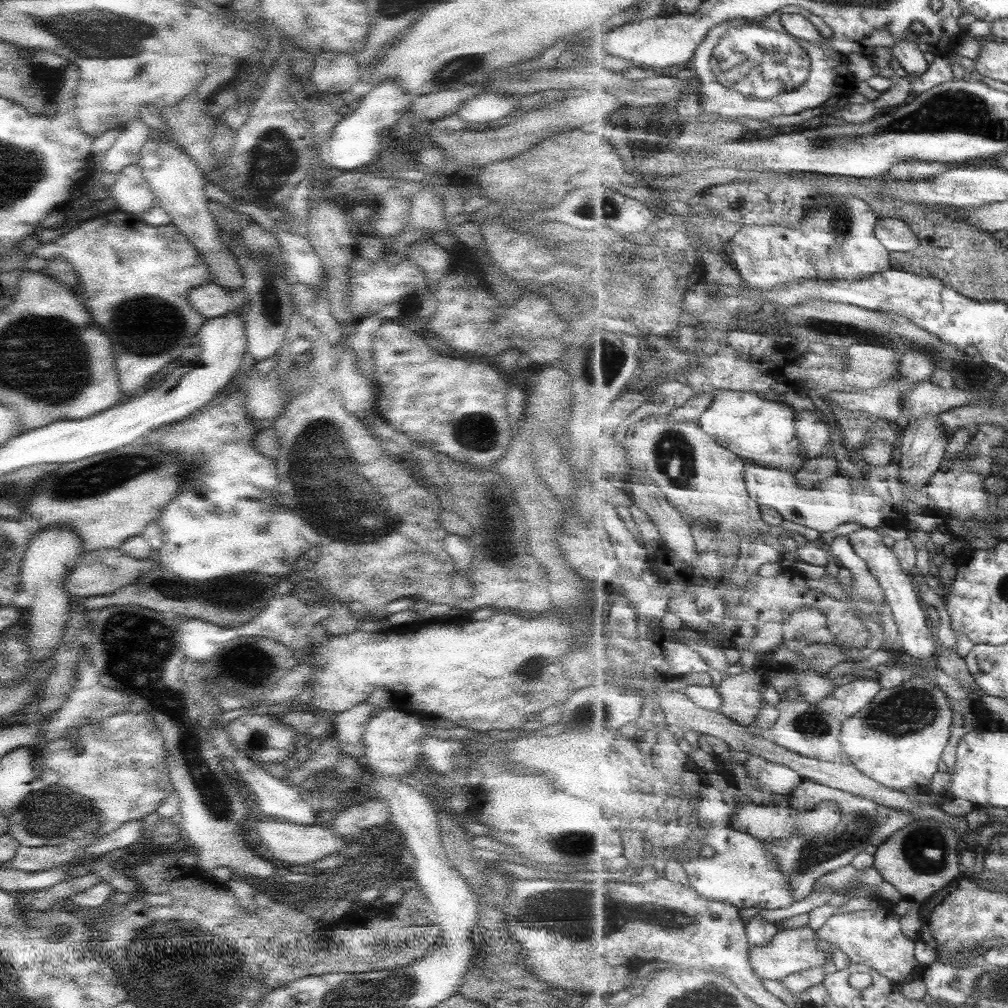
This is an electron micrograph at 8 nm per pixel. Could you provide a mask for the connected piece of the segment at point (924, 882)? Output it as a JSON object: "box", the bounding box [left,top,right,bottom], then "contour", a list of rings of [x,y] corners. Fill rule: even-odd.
{"box":[874,820,961,904],"contour":[[[916,820],[878,848],[874,868],[893,885],[902,898],[921,904],[955,882],[961,874],[961,839],[955,829],[941,823]]]}

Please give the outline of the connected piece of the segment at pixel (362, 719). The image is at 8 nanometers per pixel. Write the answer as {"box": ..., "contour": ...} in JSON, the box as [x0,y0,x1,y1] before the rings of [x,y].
{"box":[331,701,375,760],"contour":[[[363,701],[331,717],[334,724],[333,735],[342,752],[346,752],[357,760],[362,760],[364,754],[362,736],[368,720],[375,712],[375,706]]]}

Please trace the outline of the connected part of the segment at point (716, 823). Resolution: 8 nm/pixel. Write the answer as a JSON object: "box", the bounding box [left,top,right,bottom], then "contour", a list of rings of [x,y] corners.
{"box":[681,785,795,910],"contour":[[[729,785],[724,791],[705,787],[700,798],[699,823],[705,831],[705,845],[714,849],[715,853],[711,858],[699,856],[681,860],[695,892],[709,900],[734,904],[737,908],[777,910],[795,903],[788,886],[789,879],[783,875],[783,871],[779,871],[765,842],[730,826],[730,814],[737,806],[733,786]]]}

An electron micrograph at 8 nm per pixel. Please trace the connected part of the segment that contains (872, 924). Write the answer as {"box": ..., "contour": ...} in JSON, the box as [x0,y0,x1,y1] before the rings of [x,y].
{"box":[817,901,922,984],"contour":[[[880,901],[877,909],[839,913],[827,919],[817,930],[821,941],[831,943],[847,955],[849,964],[863,964],[886,976],[896,984],[920,979],[922,966],[915,960],[915,940],[912,941],[903,932],[899,918],[893,913],[889,902]]]}

